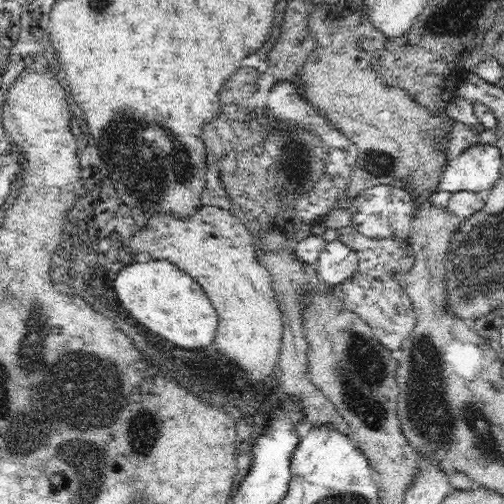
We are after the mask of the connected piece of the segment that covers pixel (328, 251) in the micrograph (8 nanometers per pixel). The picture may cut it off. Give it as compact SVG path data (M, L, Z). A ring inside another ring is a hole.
M335 239L326 244L320 251L316 272L318 280L324 281L325 286L336 288L341 282L349 279L358 268L355 249L344 241Z

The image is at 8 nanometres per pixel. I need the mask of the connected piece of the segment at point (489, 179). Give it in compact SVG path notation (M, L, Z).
M476 143L447 163L446 170L442 172L442 178L440 178L440 184L436 190L448 191L449 193L467 190L485 195L499 180L501 166L502 155L496 145Z

